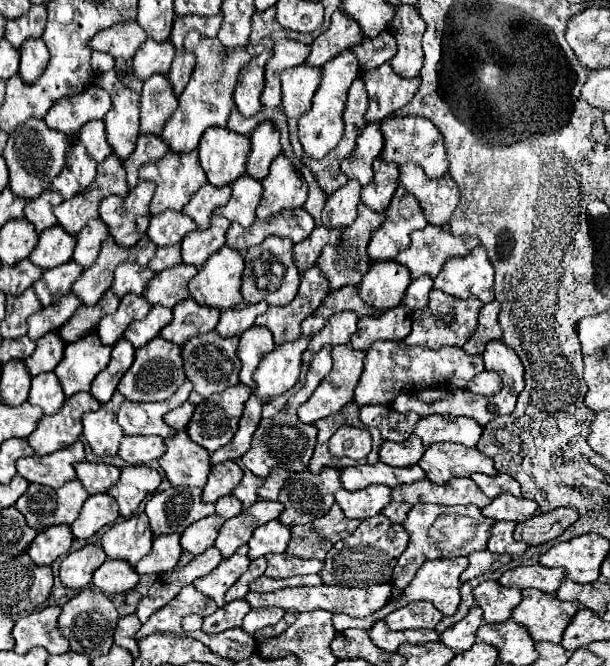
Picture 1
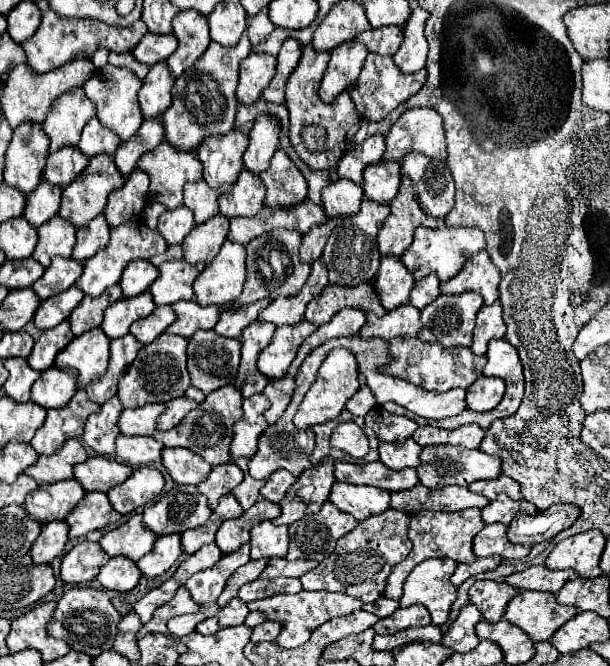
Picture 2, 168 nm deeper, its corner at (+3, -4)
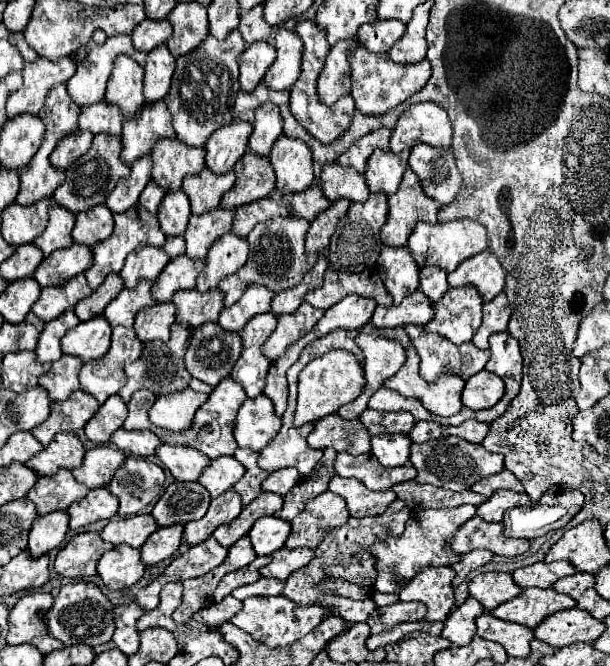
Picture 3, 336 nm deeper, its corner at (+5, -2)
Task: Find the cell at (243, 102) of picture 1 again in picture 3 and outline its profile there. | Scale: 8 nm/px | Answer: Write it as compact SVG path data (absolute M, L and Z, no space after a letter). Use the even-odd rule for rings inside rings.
M260 41L246 47L246 51L240 55L240 89L244 93L252 93L256 85L264 79L268 67L274 63L276 51L274 45Z

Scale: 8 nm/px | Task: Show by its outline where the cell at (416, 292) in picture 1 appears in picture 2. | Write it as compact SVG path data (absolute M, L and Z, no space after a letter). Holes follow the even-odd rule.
M434 273L416 281L416 287L410 293L410 305L414 305L416 309L424 309L426 305L430 305L440 295L438 287L440 287L440 281Z

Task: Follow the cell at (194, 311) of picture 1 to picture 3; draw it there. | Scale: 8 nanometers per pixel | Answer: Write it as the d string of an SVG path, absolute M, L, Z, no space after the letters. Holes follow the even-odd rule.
M218 289L208 293L192 291L176 291L172 303L176 305L176 321L188 329L196 329L202 323L216 323L222 307L222 293Z

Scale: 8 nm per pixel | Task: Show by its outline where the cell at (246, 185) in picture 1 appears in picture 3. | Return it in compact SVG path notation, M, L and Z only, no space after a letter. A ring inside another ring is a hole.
M246 151L234 165L234 173L234 187L220 201L224 209L236 209L240 205L252 203L266 197L274 189L274 171L270 171L268 157L258 159L258 155Z

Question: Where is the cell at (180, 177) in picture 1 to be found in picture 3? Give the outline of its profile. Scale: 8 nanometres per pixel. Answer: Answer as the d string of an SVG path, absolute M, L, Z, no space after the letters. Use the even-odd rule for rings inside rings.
M160 139L150 153L154 165L152 181L166 193L180 191L186 175L194 175L204 169L202 155L204 147L190 147L176 139Z

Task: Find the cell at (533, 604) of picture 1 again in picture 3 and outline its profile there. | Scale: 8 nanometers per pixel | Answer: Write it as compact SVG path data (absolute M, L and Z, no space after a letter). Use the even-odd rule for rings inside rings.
M524 589L518 597L498 605L492 615L504 621L536 629L548 615L576 607L574 599L550 589Z

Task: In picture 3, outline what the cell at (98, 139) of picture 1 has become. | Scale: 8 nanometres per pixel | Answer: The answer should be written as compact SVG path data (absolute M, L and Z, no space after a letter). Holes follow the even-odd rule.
M94 103L90 107L84 107L80 111L78 119L78 129L80 131L90 131L92 135L98 133L108 133L114 137L120 137L122 133L122 113L118 107L110 107L106 103Z

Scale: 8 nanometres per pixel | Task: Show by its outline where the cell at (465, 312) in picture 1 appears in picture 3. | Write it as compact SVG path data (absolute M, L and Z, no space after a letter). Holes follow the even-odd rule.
M458 287L458 289L448 289L446 295L434 303L434 319L424 327L426 333L438 333L442 337L446 337L448 341L462 345L462 343L470 343L474 333L480 327L480 319L482 319L482 297L478 295L478 291L474 287Z

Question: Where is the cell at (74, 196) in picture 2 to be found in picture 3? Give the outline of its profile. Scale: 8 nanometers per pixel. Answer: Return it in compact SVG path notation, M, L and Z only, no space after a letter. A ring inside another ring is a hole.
M106 133L96 135L90 151L86 155L82 155L82 159L78 159L78 163L74 163L74 167L70 167L70 171L66 171L66 181L54 193L56 203L72 213L82 213L96 205L102 205L106 201L106 195L114 189L114 185L120 179L126 179L126 175L130 175L130 167L126 167L126 165L122 165L122 161L118 161L118 151L122 151L122 143L118 137L112 137Z

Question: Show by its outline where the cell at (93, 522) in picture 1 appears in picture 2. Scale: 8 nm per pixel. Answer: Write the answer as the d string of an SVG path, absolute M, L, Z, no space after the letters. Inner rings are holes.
M100 491L86 493L84 499L80 501L80 505L76 505L76 509L66 517L66 521L70 525L70 539L82 537L96 529L102 529L110 523L116 523L118 519L120 519L120 515L110 505L106 493L100 493Z

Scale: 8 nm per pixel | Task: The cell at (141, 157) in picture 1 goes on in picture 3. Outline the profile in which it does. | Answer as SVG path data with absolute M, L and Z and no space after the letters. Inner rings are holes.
M164 101L144 105L134 119L124 121L122 129L122 163L130 165L134 159L140 159L142 155L150 153L150 147L158 139L172 139L174 129L170 123L170 111L164 105Z

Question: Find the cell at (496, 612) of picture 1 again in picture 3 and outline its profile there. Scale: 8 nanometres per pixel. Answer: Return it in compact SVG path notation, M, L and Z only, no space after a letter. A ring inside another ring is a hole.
M482 573L470 581L468 589L470 595L482 603L486 613L522 593L522 589L514 583L510 573Z

